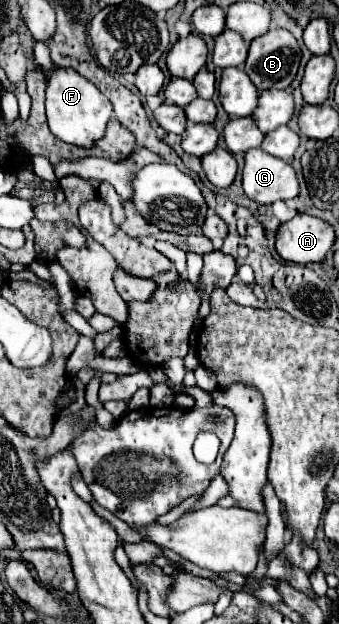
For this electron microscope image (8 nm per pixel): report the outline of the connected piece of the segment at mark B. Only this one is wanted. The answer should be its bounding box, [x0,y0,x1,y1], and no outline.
[244,27,302,91]

